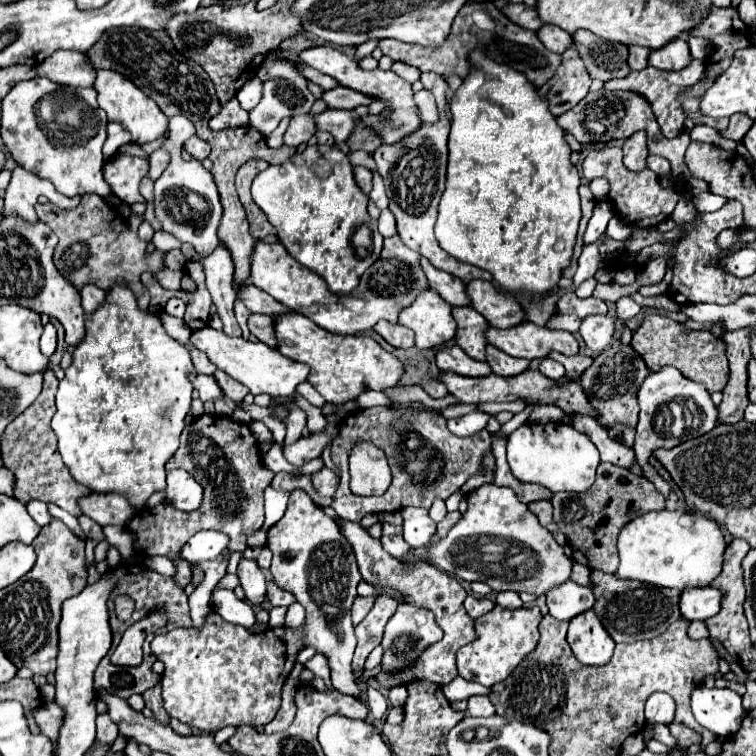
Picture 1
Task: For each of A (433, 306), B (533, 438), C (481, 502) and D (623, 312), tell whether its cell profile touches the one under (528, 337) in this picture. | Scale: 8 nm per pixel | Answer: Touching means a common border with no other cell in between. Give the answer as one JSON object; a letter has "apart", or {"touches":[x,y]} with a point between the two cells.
{"A":"apart","B":"apart","C":"apart","D":"apart"}

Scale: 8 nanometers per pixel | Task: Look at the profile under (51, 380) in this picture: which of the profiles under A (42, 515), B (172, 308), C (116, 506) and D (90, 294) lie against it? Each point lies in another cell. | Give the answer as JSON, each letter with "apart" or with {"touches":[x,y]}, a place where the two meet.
{"A":{"touches":[35,499]},"B":"apart","C":{"touches":[78,504]},"D":"apart"}

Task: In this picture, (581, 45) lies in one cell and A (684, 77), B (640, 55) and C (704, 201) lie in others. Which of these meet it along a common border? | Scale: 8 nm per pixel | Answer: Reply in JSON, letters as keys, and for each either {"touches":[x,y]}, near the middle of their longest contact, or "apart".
{"A":{"touches":[618,77]},"B":{"touches":[626,59]},"C":"apart"}

